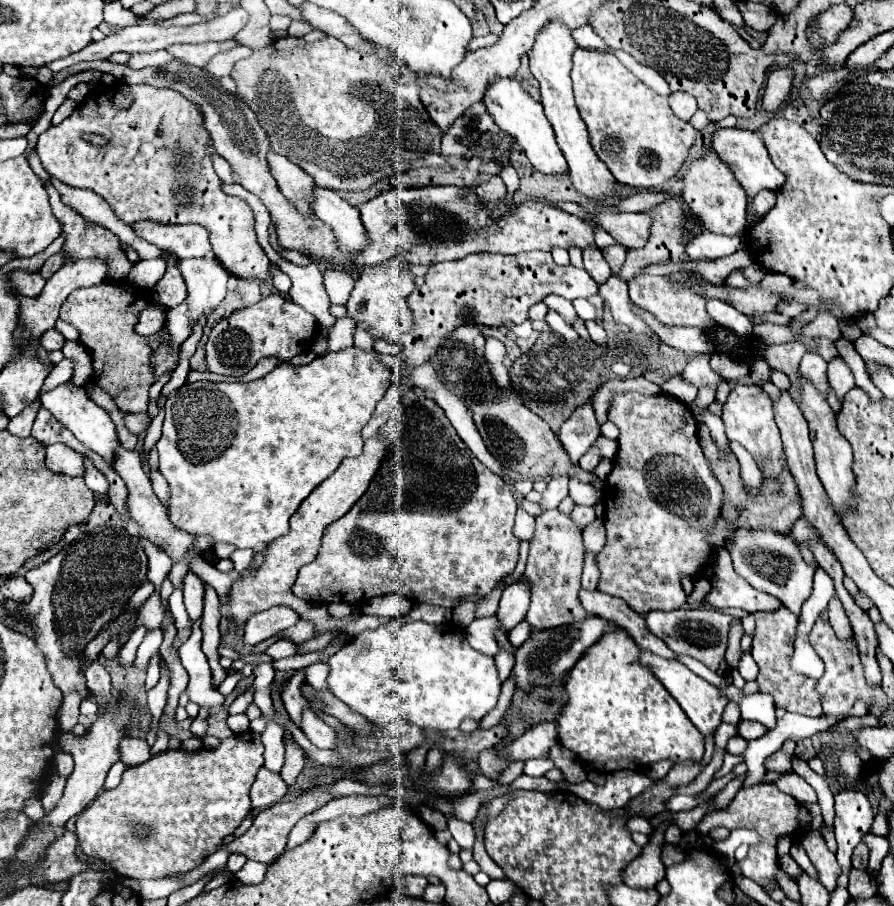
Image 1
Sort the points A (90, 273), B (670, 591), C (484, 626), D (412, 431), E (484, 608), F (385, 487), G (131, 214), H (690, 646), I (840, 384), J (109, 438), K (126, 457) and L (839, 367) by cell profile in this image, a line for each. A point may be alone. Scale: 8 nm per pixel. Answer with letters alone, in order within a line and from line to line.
A
B
C
D F
E
G
H
I L
J
K

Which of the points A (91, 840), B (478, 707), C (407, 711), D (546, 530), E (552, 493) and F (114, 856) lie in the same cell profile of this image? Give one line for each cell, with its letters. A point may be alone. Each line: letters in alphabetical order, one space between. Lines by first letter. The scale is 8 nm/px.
A F
B C
D
E

